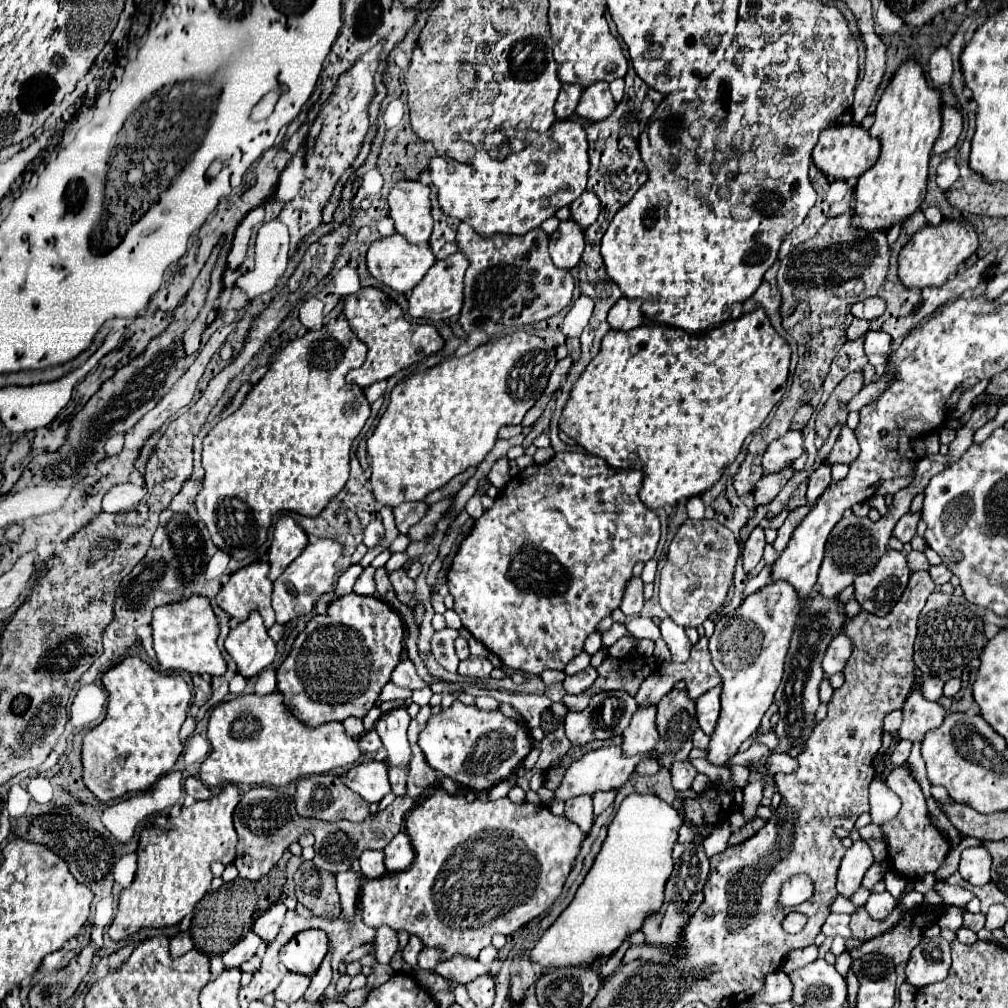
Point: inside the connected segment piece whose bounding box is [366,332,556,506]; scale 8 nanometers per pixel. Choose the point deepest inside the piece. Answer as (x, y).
(440, 422)

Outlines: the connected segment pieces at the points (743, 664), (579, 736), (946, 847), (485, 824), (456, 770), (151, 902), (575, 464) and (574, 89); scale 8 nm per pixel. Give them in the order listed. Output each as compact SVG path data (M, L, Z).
M770 582L762 590L746 596L734 614L716 620L716 630L710 636L710 654L722 678L722 710L710 736L710 746L706 748L706 760L710 764L726 766L740 744L758 730L780 686L792 628L802 608L804 600L798 598L788 582Z
M598 692L592 696L590 704L582 712L568 712L564 718L566 738L572 746L584 746L592 740L608 740L614 736L620 736L622 730L630 724L632 714L636 712L634 696L626 692Z
M898 766L894 768L888 776L886 776L886 784L890 790L894 790L900 800L902 800L902 808L900 812L884 822L880 826L884 840L888 844L888 858L890 858L890 868L898 874L902 874L908 880L918 880L930 872L936 872L938 866L942 864L942 860L946 858L946 854L950 852L950 842L946 840L946 836L936 830L928 818L928 810L926 810L926 800L924 794L920 790L920 784L910 776L906 766Z
M438 788L430 798L426 798L422 804L418 804L410 816L406 818L406 834L412 842L412 848L414 848L414 864L408 868L408 870L402 870L398 874L384 874L382 878L360 878L360 884L358 884L358 904L360 904L360 910L362 910L362 920L366 926L374 926L374 928L380 928L382 924L390 926L392 930L400 932L400 930L406 930L410 936L418 936L424 946L428 948L440 948L442 950L442 962L456 956L456 954L462 954L462 956L468 956L468 958L478 958L480 950L486 948L490 942L492 942L492 936L494 934L512 934L516 930L520 930L522 926L526 926L530 920L534 920L536 916L540 916L542 912L546 912L552 902L560 896L562 892L562 886L564 886L564 880L568 876L568 872L572 870L574 866L574 860L580 852L580 844L582 840L586 838L582 834L582 830L566 820L564 816L556 816L550 812L548 806L544 804L528 804L528 802L522 802L522 804L514 804L510 802L508 798L500 798L500 800L494 800L494 802L482 802L482 800L474 800L474 802L466 802L464 798L464 790L460 790L458 794L448 794L444 788Z
M454 700L448 710L442 710L428 720L426 728L420 732L418 746L424 752L426 762L438 774L460 782L460 786L482 792L514 774L532 750L532 736L522 722L512 720L502 712L484 712Z
M226 786L218 794L214 794L210 800L196 802L190 808L182 808L178 818L170 818L171 827L160 828L153 826L150 830L142 830L140 834L140 844L138 844L138 870L132 886L124 888L120 894L120 904L118 904L118 914L112 920L108 934L114 942L130 940L132 934L136 934L140 928L166 928L166 926L176 926L186 914L194 910L198 900L210 890L212 882L212 872L210 864L220 860L220 862L232 862L236 856L236 830L232 824L232 812L236 804L240 802L240 792L236 786Z
M560 452L560 454L556 454L552 460L548 460L546 464L532 464L532 466L524 468L518 476L514 476L514 478L506 484L504 492L498 494L498 498L494 500L494 506L492 506L490 510L486 510L486 512L476 520L476 524L472 526L472 532L462 540L462 544L460 544L460 548L458 548L458 552L456 552L456 556L452 558L452 566L450 566L448 574L446 574L446 578L448 578L448 590L450 590L450 594L454 596L454 612L460 616L464 628L466 628L478 642L482 642L492 654L496 654L496 656L502 660L502 666L504 666L504 668L508 668L508 670L512 668L512 670L518 670L518 672L528 672L528 674L534 674L534 676L540 676L544 670L562 670L562 668L564 668L576 654L582 652L584 640L586 640L588 634L592 634L592 632L596 630L596 624L598 624L604 616L610 616L610 614L620 606L622 596L624 596L624 590L626 590L628 582L632 580L632 568L636 566L636 562L648 562L648 560L652 560L652 558L654 558L654 552L656 552L656 546L658 546L658 540L660 540L660 522L658 522L656 512L654 512L654 510L648 510L648 508L640 502L640 498L638 498L642 480L644 480L644 474L642 474L640 470L624 470L624 472L616 472L616 470L608 468L608 464L606 464L602 458L598 458L598 456L592 456L592 454L580 454L580 452Z
M562 86L560 88L560 94L558 94L558 100L556 100L556 118L558 120L566 120L574 114L578 102L580 102L580 96L582 96L582 88L580 86Z

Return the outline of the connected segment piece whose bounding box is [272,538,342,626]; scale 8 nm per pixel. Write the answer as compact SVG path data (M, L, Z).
M330 538L314 540L304 548L304 552L274 582L272 606L276 612L276 624L284 626L298 616L310 614L318 596L322 596L324 592L330 592L334 588L334 578L338 574L338 568L336 568L338 558L342 558L342 546Z

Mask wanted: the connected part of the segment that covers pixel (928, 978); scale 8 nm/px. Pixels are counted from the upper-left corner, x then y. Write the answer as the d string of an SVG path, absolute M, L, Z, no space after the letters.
M942 936L924 938L914 950L906 966L906 980L914 988L940 982L950 970L950 942Z

